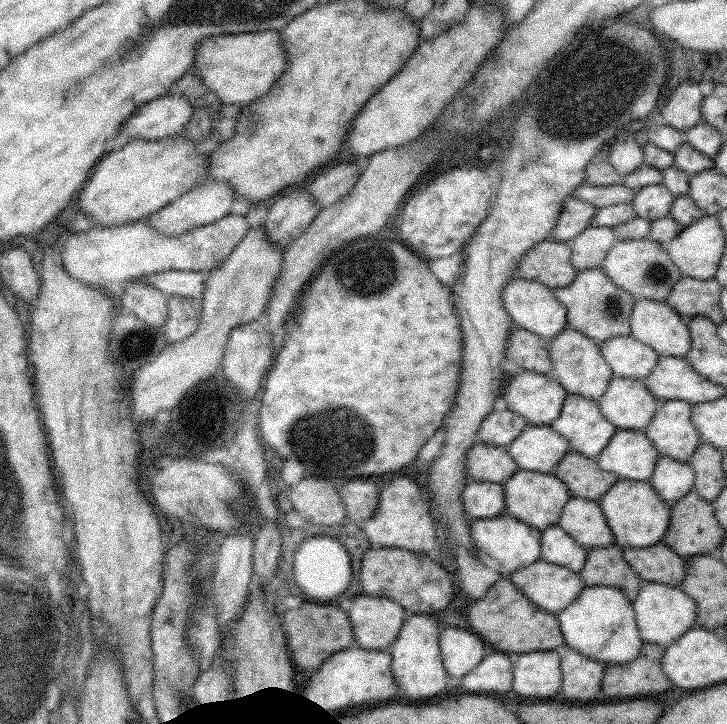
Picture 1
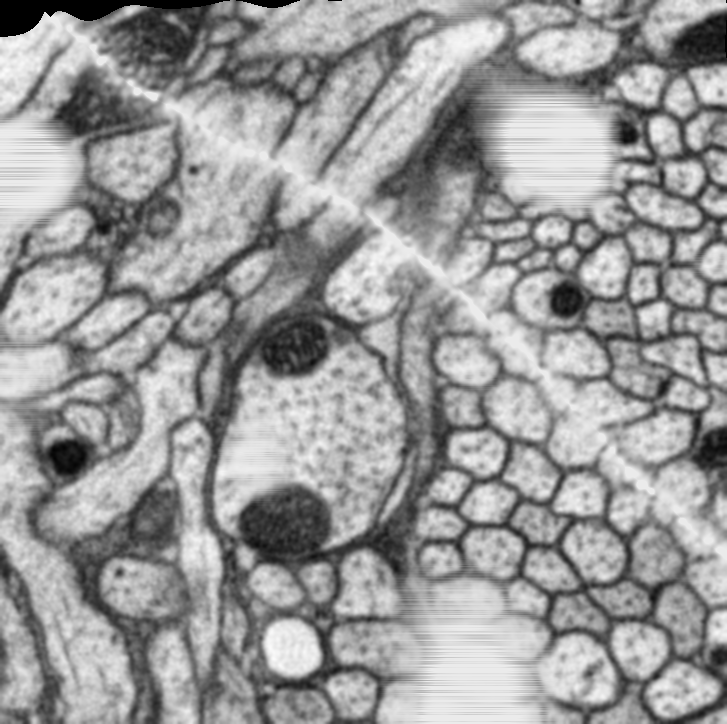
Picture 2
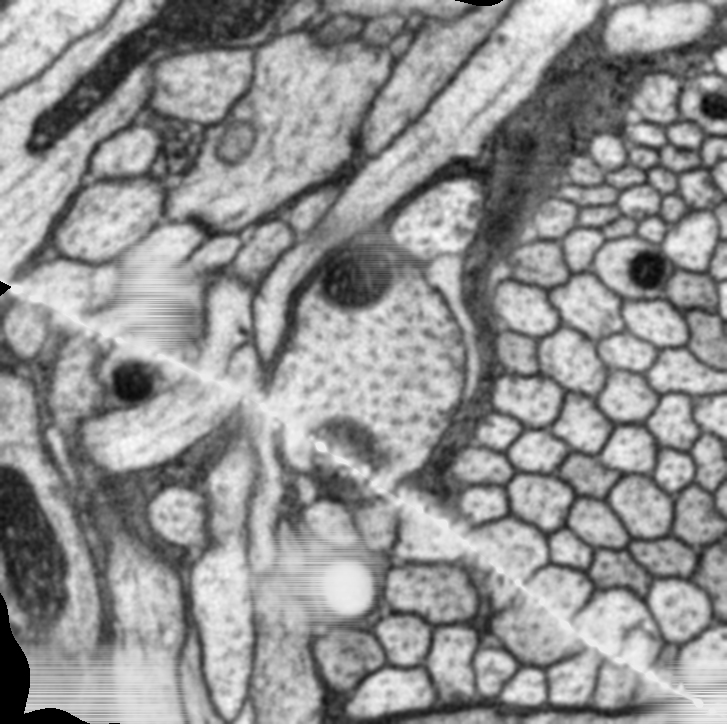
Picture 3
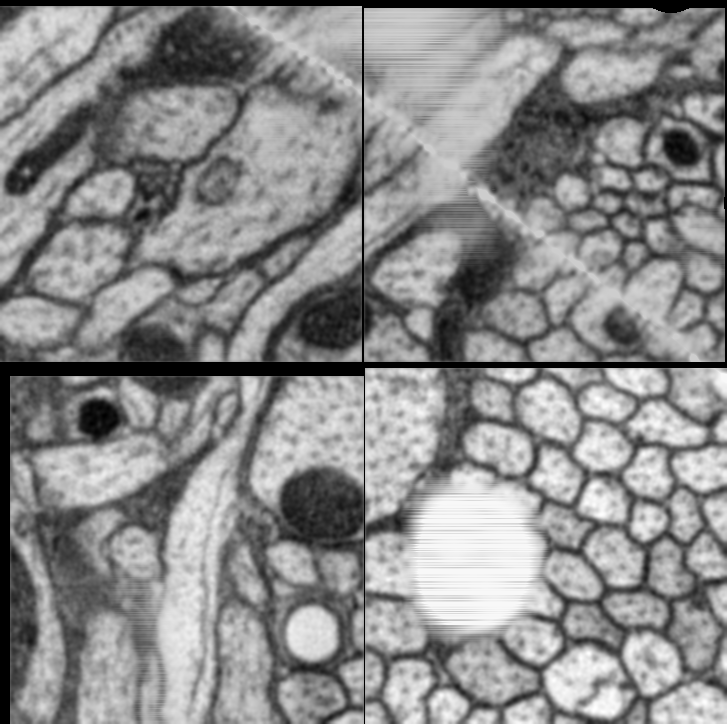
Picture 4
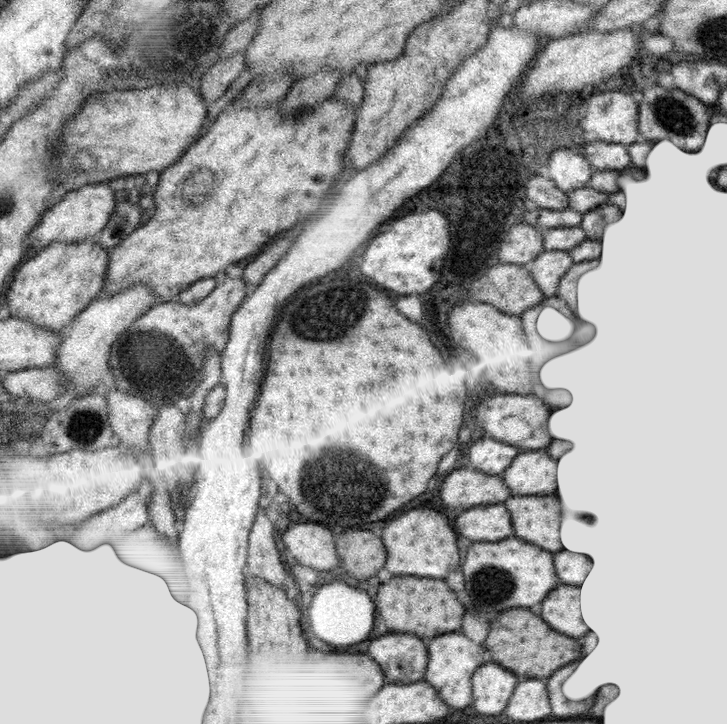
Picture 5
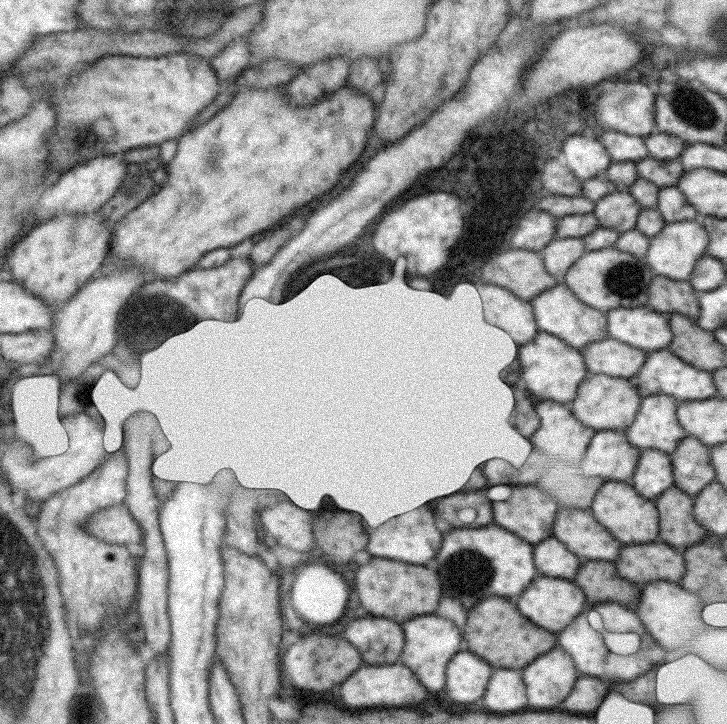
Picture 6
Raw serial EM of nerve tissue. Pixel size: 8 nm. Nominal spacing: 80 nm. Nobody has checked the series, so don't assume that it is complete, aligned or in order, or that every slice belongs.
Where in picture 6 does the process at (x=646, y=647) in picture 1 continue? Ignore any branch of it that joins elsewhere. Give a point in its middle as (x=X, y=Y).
(x=650, y=692)

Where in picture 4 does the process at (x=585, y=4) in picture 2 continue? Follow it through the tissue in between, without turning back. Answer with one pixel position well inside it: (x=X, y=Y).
(x=643, y=12)

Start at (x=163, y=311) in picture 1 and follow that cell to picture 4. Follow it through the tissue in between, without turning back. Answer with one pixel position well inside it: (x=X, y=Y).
(x=140, y=406)

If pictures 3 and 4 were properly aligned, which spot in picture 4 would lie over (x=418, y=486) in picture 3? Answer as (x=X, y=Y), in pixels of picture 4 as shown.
(x=396, y=529)

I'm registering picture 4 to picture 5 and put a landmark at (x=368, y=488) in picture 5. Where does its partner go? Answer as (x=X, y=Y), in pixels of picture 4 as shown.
(x=350, y=509)

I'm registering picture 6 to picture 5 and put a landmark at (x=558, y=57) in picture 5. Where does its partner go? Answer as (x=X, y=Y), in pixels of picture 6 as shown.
(x=580, y=44)

